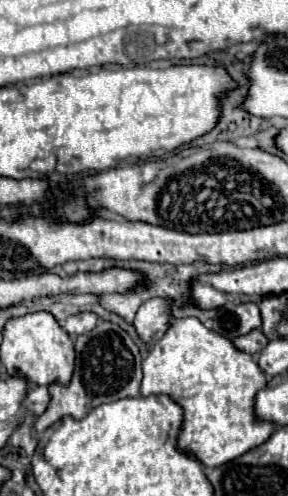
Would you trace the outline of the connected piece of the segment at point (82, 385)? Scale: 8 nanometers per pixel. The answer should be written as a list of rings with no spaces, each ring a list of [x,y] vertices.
[[[99,322],[91,332],[75,338],[75,352],[77,352],[75,374],[69,386],[61,386],[61,384],[49,386],[51,400],[47,410],[35,420],[35,434],[45,432],[51,424],[59,422],[63,416],[81,420],[99,404],[139,396],[143,358],[139,354],[139,348],[125,330],[121,330],[111,322]]]

